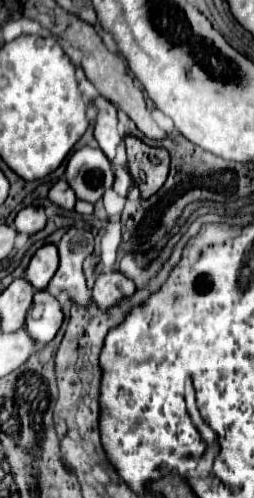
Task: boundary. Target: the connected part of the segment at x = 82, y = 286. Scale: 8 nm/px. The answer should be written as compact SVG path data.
M68 230L60 244L60 266L52 278L52 284L70 296L70 300L82 308L90 308L92 294L86 288L86 280L82 274L82 262L92 254L94 236L86 230Z

